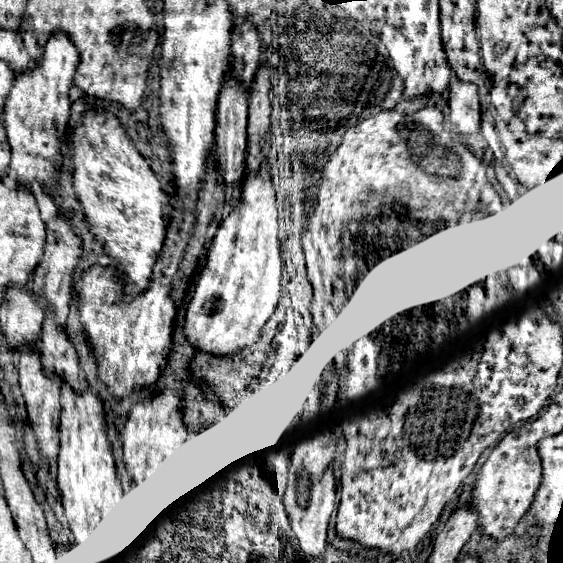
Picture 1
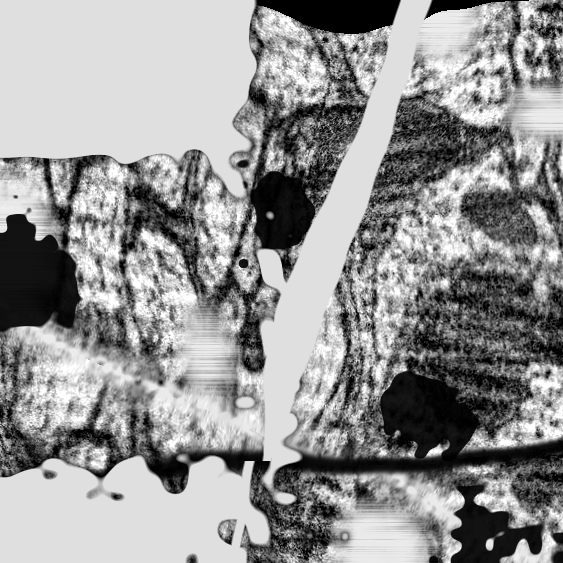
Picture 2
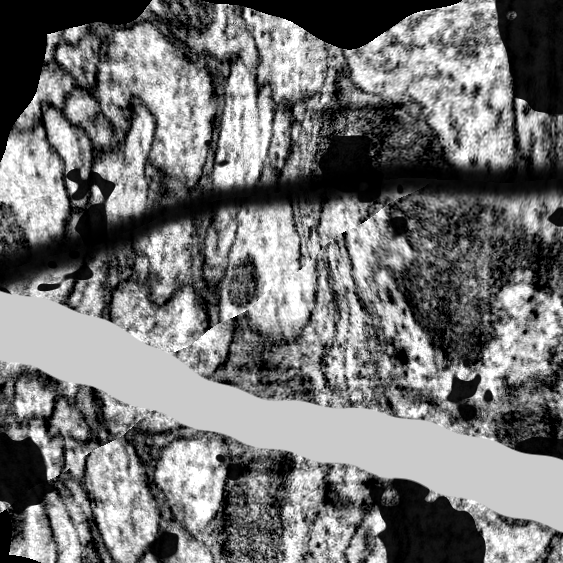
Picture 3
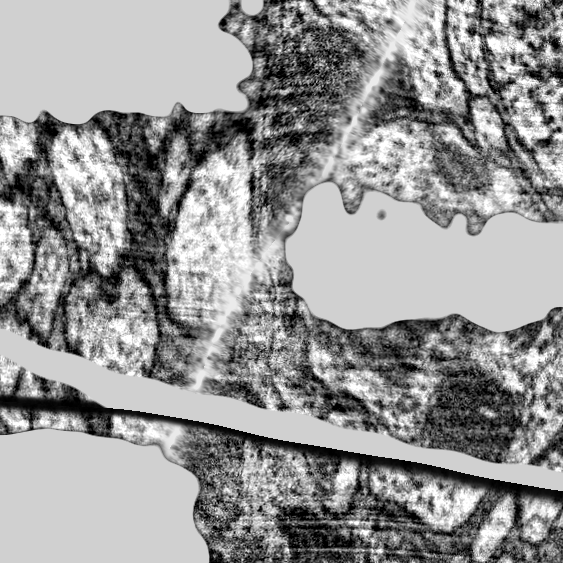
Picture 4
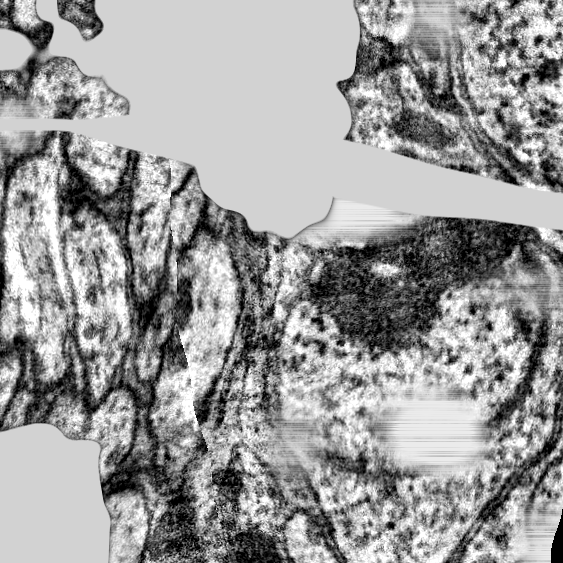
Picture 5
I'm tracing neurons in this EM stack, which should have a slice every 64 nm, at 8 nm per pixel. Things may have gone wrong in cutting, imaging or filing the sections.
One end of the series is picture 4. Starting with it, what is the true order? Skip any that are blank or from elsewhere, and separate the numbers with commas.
4, 1, 3, 2, 5

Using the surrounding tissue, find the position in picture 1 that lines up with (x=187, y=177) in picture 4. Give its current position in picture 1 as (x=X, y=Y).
(x=225, y=178)

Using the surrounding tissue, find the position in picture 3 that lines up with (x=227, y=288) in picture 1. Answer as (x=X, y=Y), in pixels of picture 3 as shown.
(x=254, y=255)

